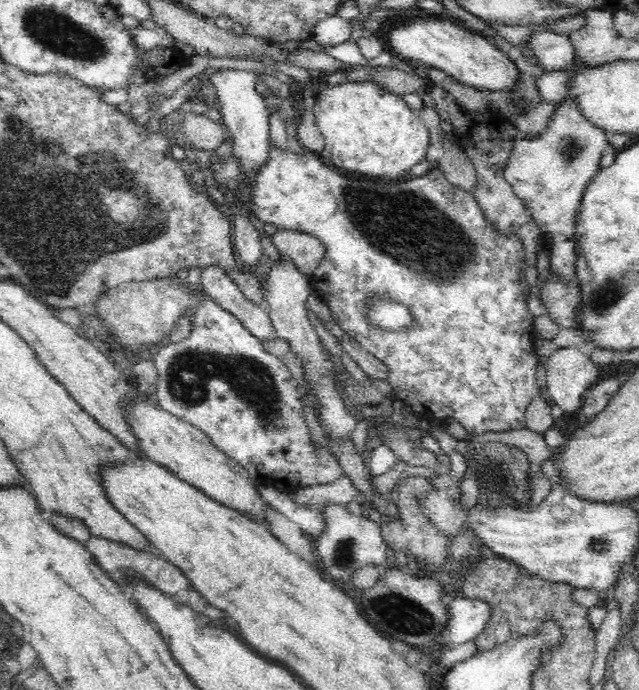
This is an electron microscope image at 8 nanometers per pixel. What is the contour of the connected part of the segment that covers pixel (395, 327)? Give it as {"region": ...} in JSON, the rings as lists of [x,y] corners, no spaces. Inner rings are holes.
{"region":[[[374,296],[366,302],[366,305],[368,305],[366,319],[372,321],[372,325],[378,329],[396,332],[407,329],[415,321],[406,306],[389,298]]]}

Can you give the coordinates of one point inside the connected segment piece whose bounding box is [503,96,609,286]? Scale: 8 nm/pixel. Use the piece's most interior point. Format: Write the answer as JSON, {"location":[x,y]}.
{"location":[550,172]}

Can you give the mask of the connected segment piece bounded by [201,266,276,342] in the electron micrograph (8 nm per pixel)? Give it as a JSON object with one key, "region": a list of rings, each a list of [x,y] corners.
{"region":[[[207,266],[201,276],[203,290],[222,308],[236,316],[252,335],[264,340],[276,337],[269,313],[242,294],[236,283],[219,266]]]}

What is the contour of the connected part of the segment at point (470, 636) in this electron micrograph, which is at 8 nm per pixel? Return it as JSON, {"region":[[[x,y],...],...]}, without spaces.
{"region":[[[448,593],[443,596],[442,600],[448,606],[450,619],[446,632],[438,638],[438,642],[424,649],[430,648],[431,655],[436,654],[439,643],[440,646],[446,646],[442,649],[446,650],[473,640],[486,628],[491,618],[491,604],[482,599],[454,597],[453,593]]]}

